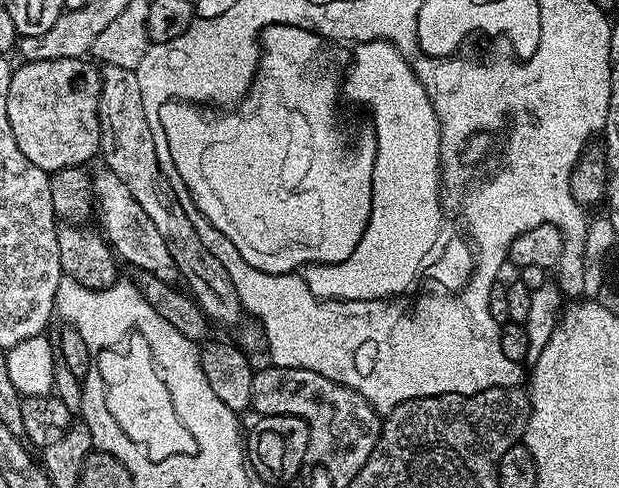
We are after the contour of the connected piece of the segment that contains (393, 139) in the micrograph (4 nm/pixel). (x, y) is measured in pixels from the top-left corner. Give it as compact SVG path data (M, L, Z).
M362 45L362 50L354 56L355 78L347 79L348 94L362 102L370 102L375 110L378 123L379 152L371 167L369 197L375 213L371 218L370 229L359 240L359 254L328 279L331 284L329 296L332 298L354 297L371 298L376 295L390 294L407 285L408 278L415 271L415 265L424 252L429 252L441 232L438 221L438 203L435 200L436 163L438 162L438 127L435 126L434 114L427 104L423 90L415 82L410 70L391 47L384 45Z

